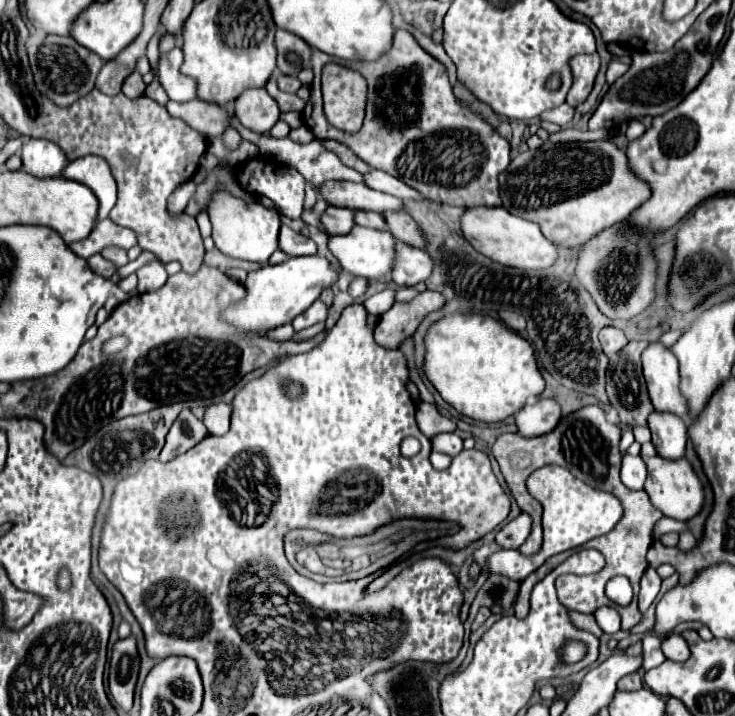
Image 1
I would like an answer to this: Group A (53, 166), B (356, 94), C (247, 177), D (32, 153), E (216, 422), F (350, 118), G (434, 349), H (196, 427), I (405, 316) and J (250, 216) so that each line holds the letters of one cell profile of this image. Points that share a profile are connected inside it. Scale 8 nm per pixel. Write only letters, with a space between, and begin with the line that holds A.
A D
B F
C
E
G
H
I
J

